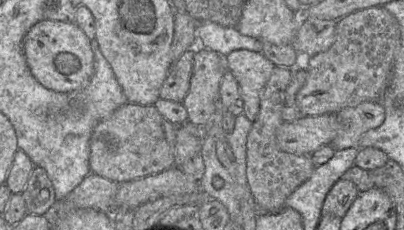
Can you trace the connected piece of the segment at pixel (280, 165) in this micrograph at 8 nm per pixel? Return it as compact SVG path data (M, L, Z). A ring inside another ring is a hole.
M275 67L260 94L260 109L247 136L246 175L259 213L276 213L285 207L286 199L309 177L316 166L310 155L295 155L282 151L276 142L276 130L284 122L281 116L285 91L292 69Z

